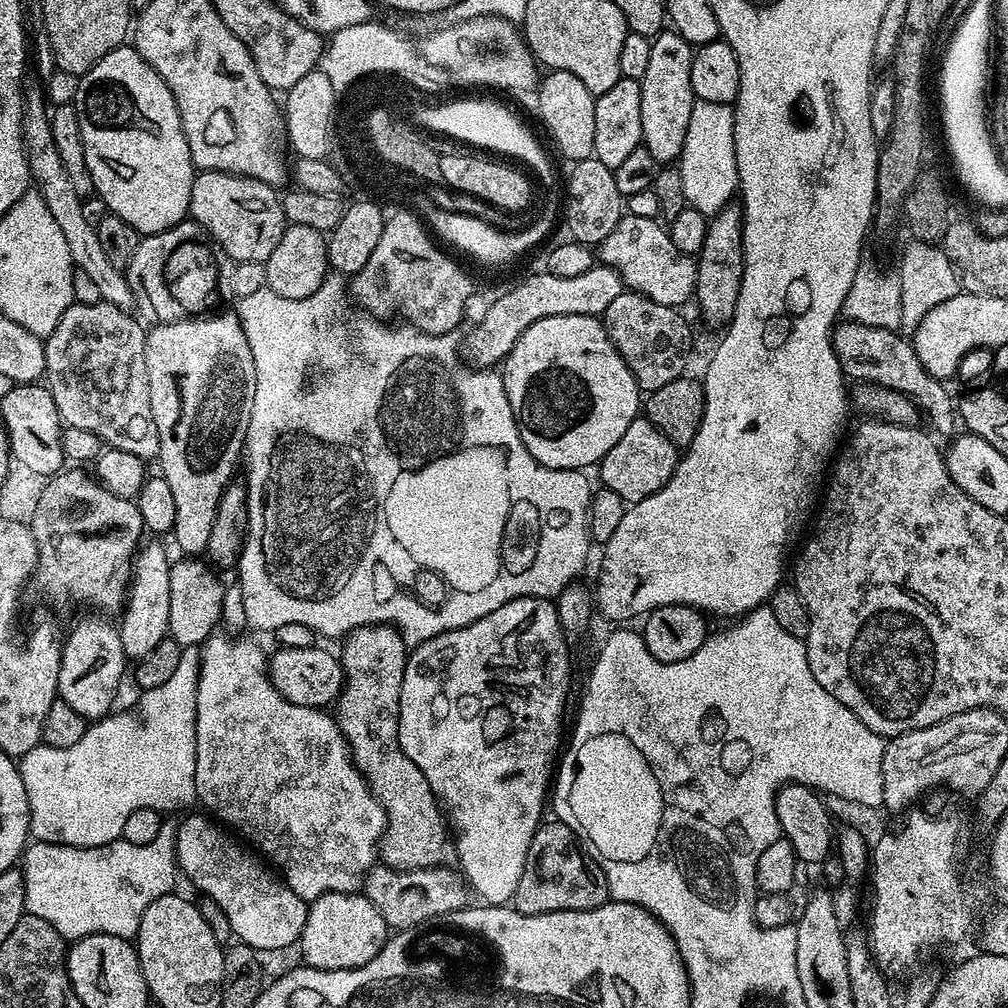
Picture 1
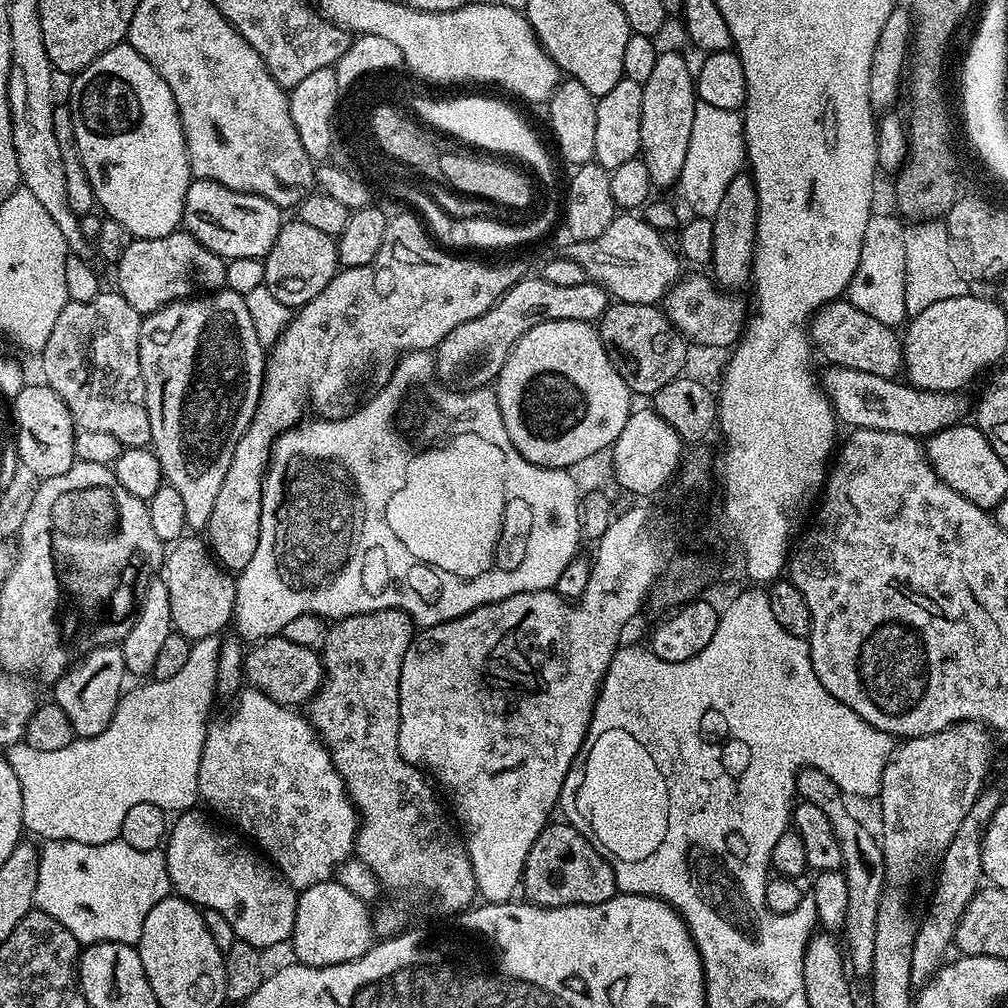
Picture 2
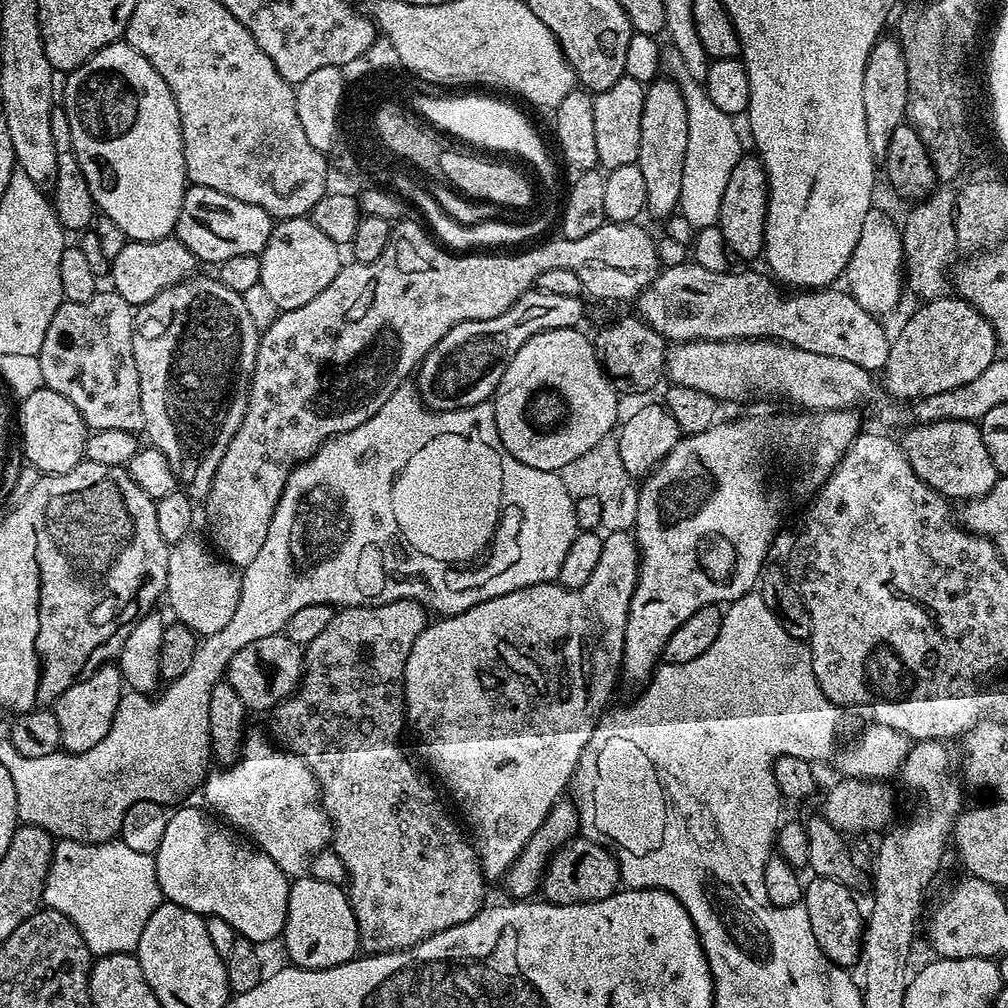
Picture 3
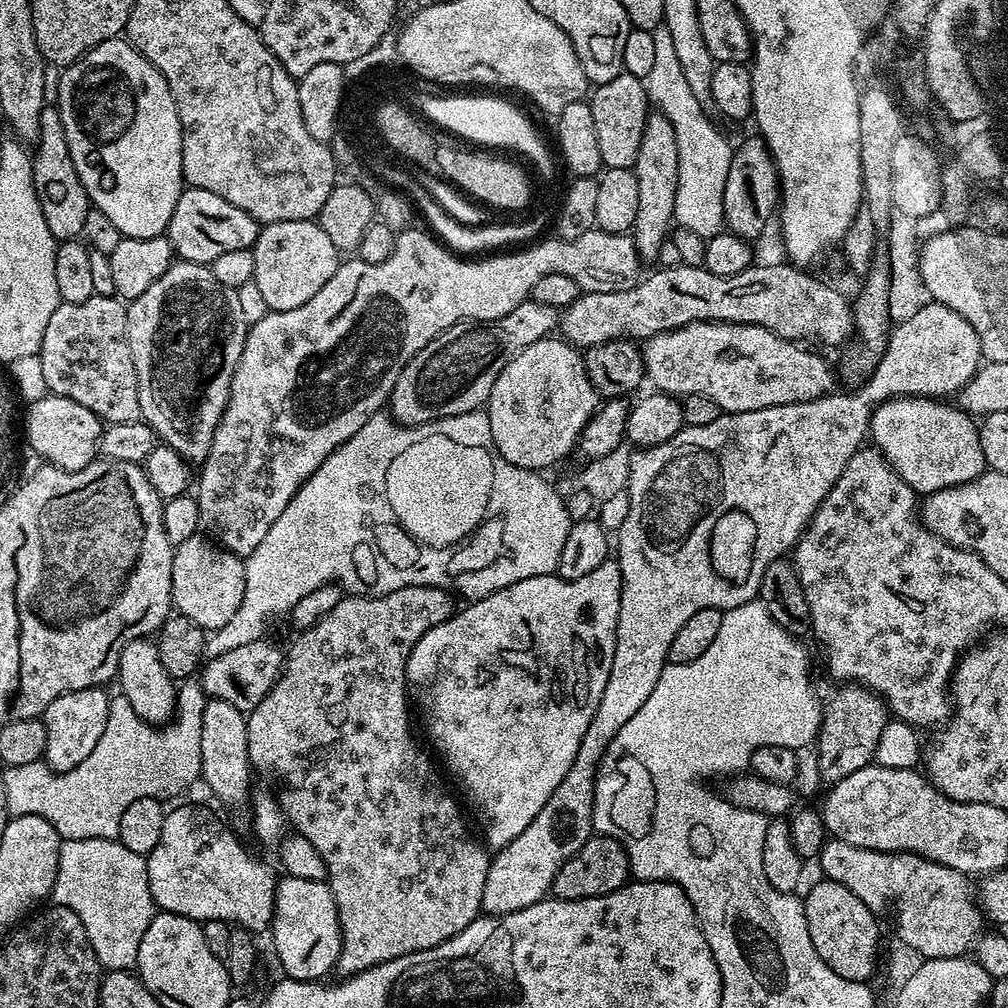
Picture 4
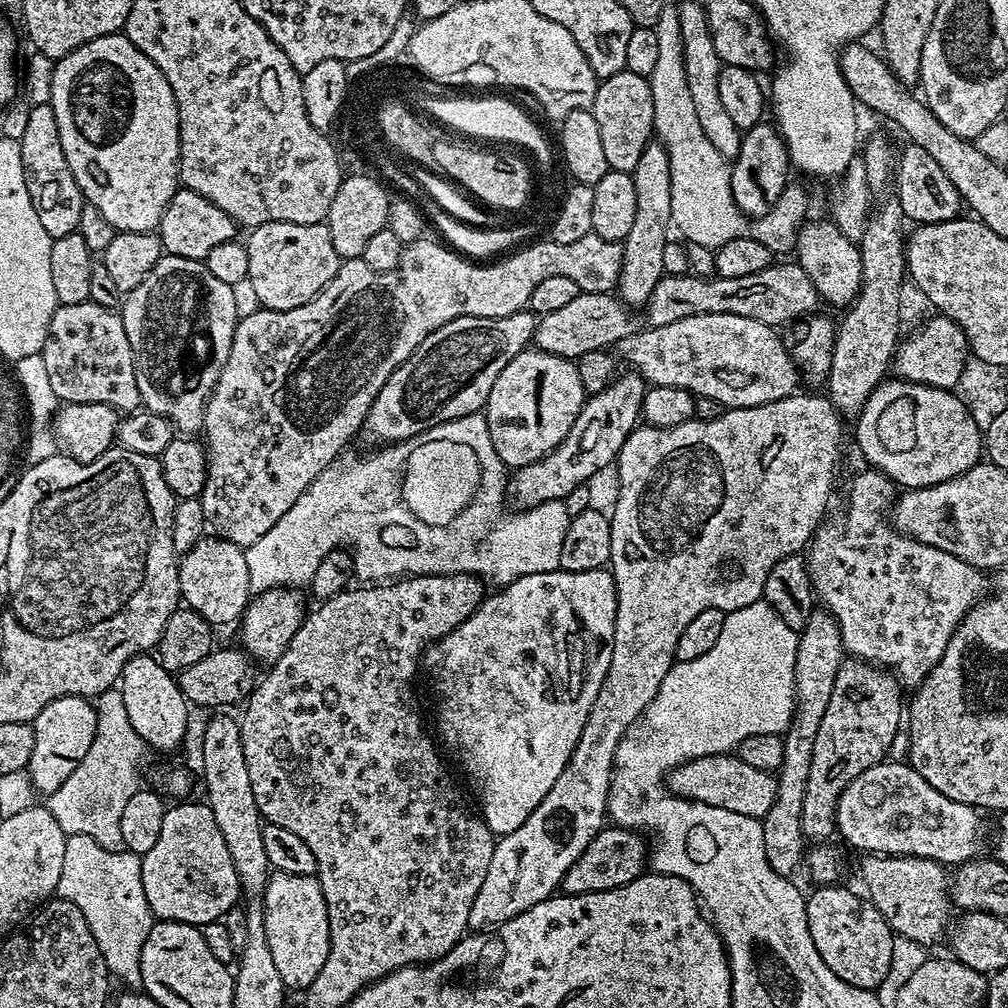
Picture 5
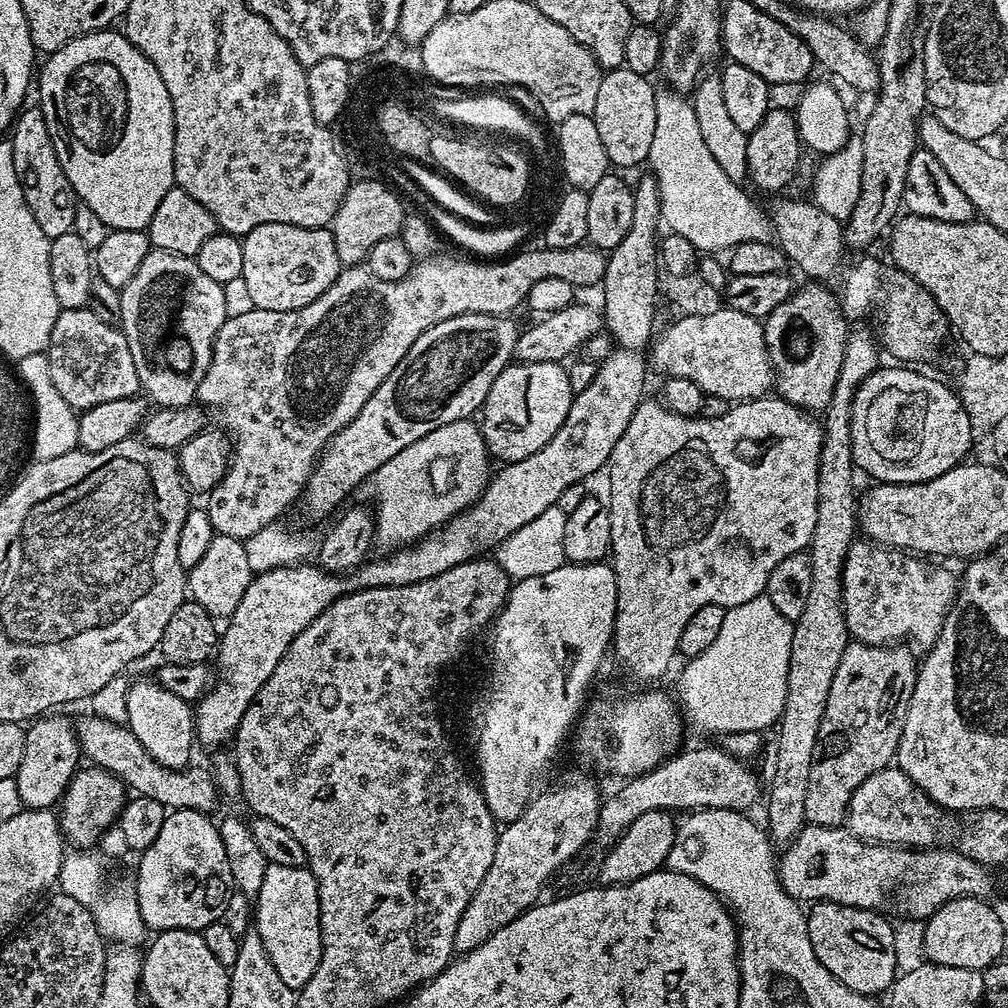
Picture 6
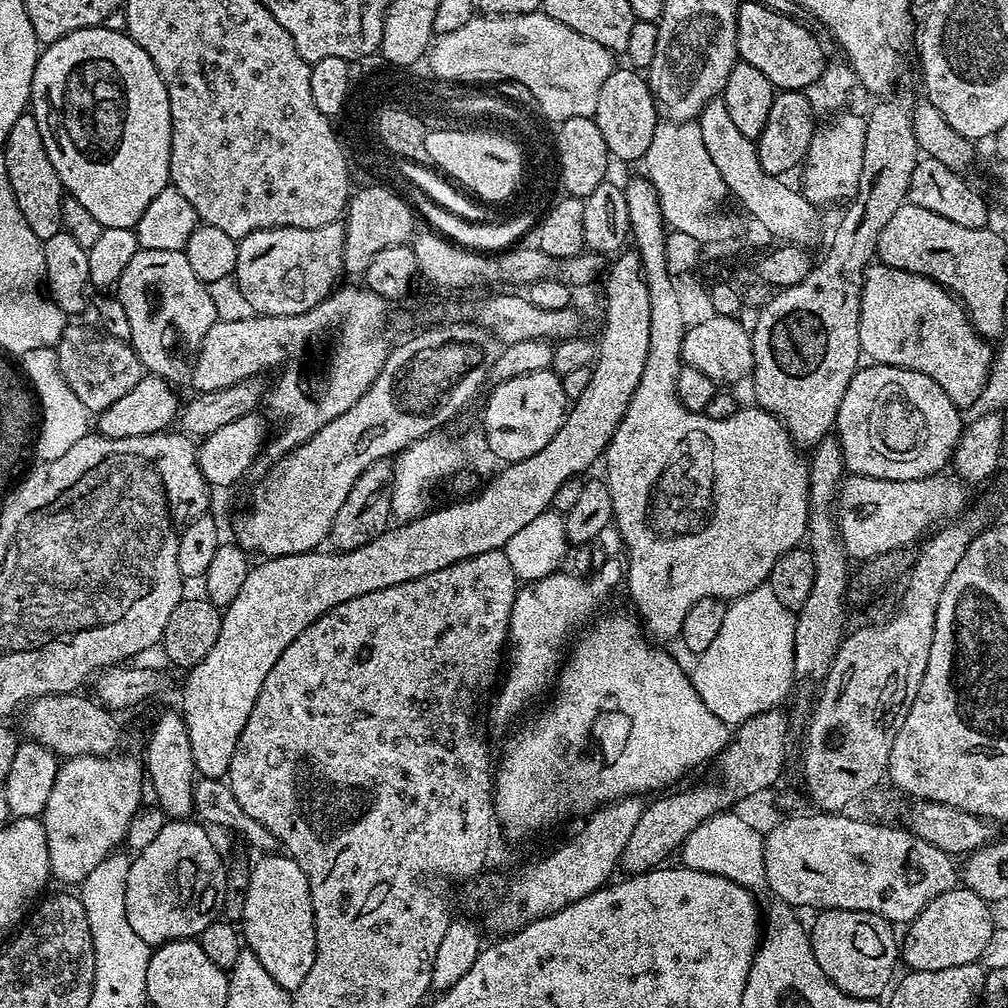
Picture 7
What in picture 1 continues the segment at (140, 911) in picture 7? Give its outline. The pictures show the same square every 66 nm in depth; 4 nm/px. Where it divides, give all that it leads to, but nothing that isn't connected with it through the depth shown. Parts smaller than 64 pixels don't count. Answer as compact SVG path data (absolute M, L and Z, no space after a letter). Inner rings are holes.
M188 816L179 821L176 863L183 879L185 876L201 892L201 897L222 906L226 918L230 918L233 937L239 943L249 944L261 954L276 952L291 944L293 947L306 926L306 901L298 898L298 894L294 894L294 890L290 890L290 886L259 855L251 856L239 839L231 840L219 823L204 816Z

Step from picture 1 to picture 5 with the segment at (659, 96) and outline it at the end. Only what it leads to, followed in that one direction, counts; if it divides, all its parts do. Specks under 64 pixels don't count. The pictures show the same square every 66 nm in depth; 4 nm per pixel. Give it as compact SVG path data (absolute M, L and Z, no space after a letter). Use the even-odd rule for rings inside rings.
M659 142L648 144L646 150L642 150L642 158L638 158L638 166L631 174L634 178L634 194L638 194L638 203L630 234L626 234L626 238L622 242L624 253L622 254L618 296L629 306L635 306L635 304L644 306L647 305L654 286L658 286L658 282L665 275L662 252L670 240L668 228L670 232L670 225L672 224L672 211L670 210L670 158L666 154L663 144Z

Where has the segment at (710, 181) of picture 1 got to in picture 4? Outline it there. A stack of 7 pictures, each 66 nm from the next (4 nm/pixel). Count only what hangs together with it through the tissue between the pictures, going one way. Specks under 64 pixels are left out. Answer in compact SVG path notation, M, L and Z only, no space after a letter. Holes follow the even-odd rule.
M663 26L652 33L654 67L646 78L649 101L674 126L678 138L678 194L675 223L702 237L717 236L725 227L722 194L726 190L726 174L730 174L733 145L716 129L707 116L705 105L698 102L694 90L682 74L682 62L674 50L674 38Z

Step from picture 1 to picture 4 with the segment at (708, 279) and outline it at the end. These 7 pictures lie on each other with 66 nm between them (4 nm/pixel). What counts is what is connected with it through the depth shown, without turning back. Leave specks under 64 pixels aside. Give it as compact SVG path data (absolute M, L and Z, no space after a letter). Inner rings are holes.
M756 134L740 145L737 143L730 158L730 174L726 174L726 190L722 194L727 231L749 242L756 242L767 230L768 223L771 220L773 223L781 199L780 175L768 145Z

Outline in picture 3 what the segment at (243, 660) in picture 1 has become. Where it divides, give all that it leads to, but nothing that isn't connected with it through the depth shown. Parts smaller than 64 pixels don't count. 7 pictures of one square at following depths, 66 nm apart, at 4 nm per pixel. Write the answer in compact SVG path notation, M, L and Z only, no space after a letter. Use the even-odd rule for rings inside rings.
M249 731L239 757L225 772L209 771L202 785L203 803L270 854L289 878L299 878L309 871L313 857L331 845L332 821L324 810L312 767L295 752L277 748L262 733Z

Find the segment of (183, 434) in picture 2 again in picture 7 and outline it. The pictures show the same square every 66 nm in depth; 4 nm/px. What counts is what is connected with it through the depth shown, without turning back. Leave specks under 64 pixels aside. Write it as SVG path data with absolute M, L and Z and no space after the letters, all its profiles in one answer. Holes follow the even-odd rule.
M140 248L130 258L122 278L114 289L114 296L120 300L130 322L130 343L142 362L145 373L169 382L187 381L190 376L190 361L200 349L206 330L217 322L214 300L208 293L208 285L194 274L190 262L186 262L183 252L174 250L146 250Z

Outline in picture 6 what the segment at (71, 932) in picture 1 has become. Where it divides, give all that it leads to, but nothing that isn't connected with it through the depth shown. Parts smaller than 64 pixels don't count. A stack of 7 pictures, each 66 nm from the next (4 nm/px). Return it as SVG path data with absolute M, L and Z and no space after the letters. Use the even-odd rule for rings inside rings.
M72 850L65 855L58 877L59 891L82 902L82 906L90 910L96 929L105 941L116 946L139 945L139 940L146 935L146 929L138 910L135 883L128 881L127 884L124 880L108 881L108 876L104 873L105 861L99 855L96 857L91 856L92 854L88 850Z

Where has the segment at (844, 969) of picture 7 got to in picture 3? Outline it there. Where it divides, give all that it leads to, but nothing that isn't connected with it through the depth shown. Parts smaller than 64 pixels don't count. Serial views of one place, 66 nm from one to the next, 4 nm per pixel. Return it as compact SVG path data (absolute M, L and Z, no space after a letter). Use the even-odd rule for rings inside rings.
M821 876L809 879L803 889L802 903L806 914L810 914L810 926L820 951L833 965L845 970L851 969L851 964L859 965L862 960L866 920L862 912L860 916L860 904L856 901L856 895L853 889L847 888L842 882Z

